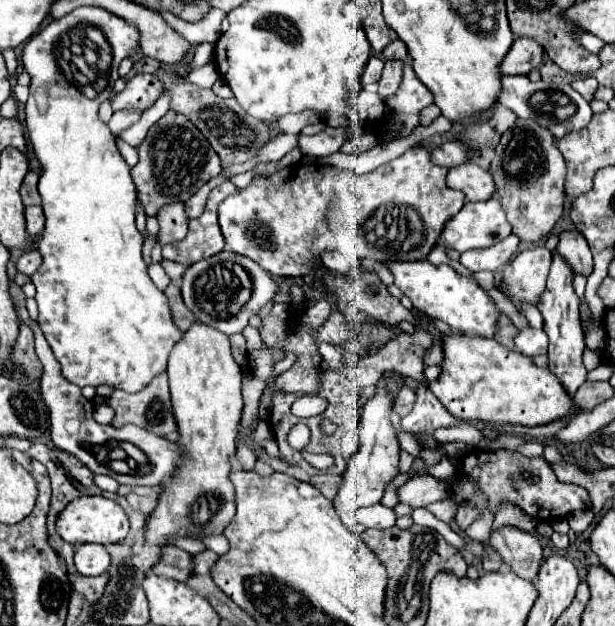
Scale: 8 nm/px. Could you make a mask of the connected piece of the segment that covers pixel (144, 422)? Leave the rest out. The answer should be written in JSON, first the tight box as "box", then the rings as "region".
{"box":[108,372,176,436],"region":[[[160,372],[158,376],[152,378],[152,382],[142,388],[140,392],[136,394],[130,394],[130,392],[124,392],[124,390],[114,390],[110,394],[110,402],[108,402],[116,416],[112,420],[112,426],[114,428],[122,428],[124,424],[134,424],[138,428],[144,428],[144,430],[150,430],[158,436],[168,436],[172,432],[176,432],[176,422],[174,422],[174,414],[172,414],[172,402],[170,402],[170,388],[168,388],[168,376],[166,372]]]}

